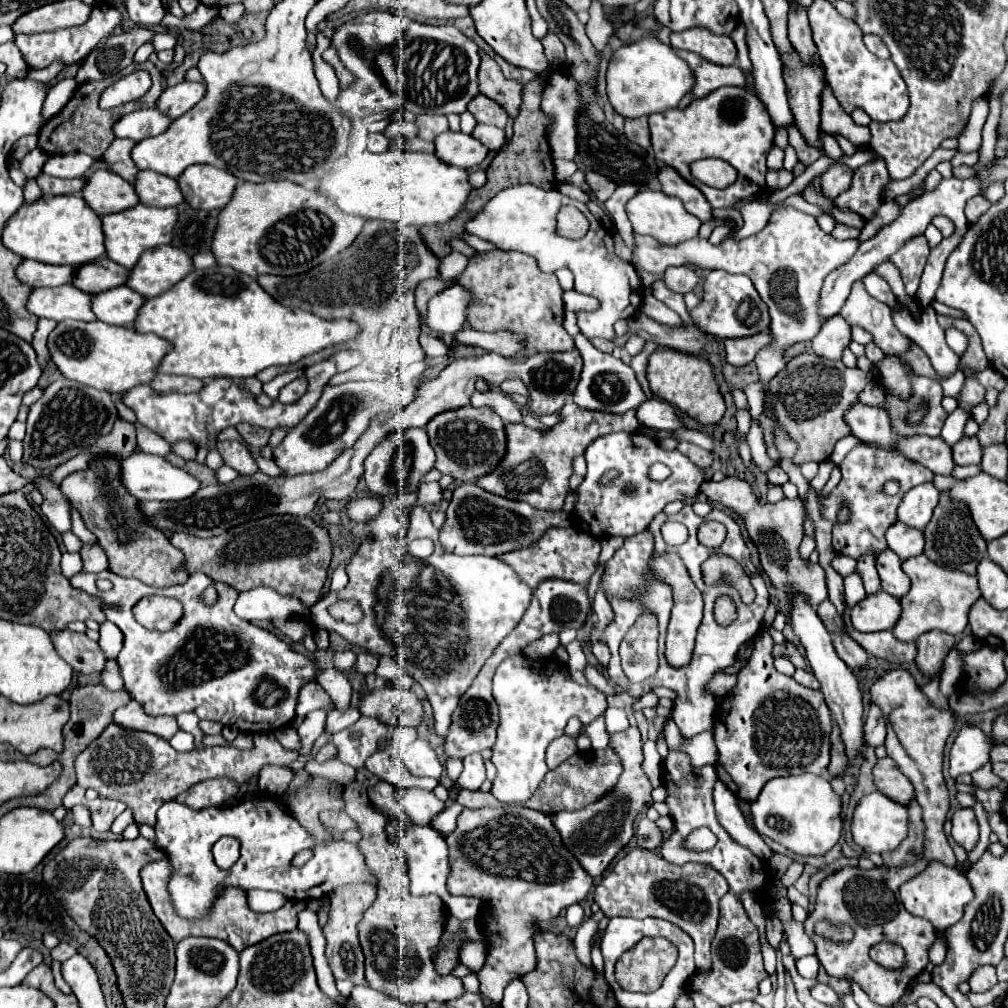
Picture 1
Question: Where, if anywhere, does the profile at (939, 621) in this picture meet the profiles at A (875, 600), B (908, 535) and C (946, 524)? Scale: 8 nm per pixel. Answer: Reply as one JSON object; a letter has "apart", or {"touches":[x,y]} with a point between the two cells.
{"A":{"touches":[900,614]},"B":{"touches":[912,556]},"C":{"touches":[946,567]}}

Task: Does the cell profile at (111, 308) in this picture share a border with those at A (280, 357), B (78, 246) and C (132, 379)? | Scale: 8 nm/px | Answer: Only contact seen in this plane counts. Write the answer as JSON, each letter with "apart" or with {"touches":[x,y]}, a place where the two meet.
{"A":{"touches":[138,312]},"B":"apart","C":{"touches":[113,324]}}

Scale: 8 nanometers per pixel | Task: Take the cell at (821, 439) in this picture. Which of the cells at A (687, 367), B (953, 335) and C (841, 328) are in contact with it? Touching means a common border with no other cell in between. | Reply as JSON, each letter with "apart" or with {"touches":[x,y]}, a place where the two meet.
{"A":"apart","B":"apart","C":{"touches":[822,356]}}

